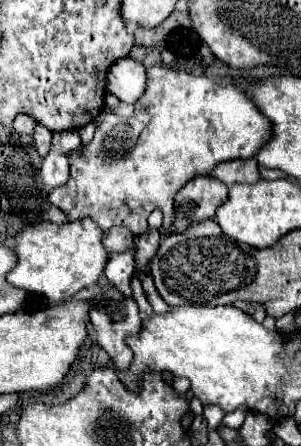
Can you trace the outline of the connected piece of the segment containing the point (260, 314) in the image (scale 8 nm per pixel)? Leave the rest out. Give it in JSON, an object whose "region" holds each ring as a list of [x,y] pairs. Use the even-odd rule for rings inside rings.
{"region":[[[234,302],[234,306],[236,308],[240,308],[240,310],[246,310],[254,320],[264,320],[266,318],[266,310],[264,310],[264,306],[260,306],[260,304],[256,304],[256,302]]]}

